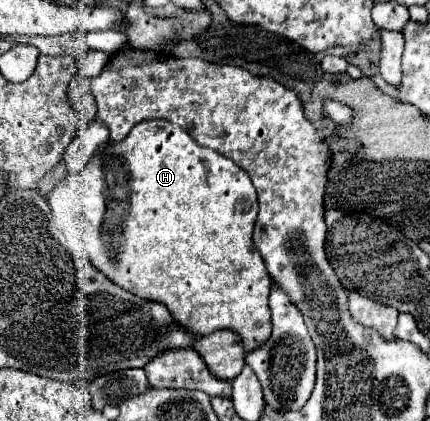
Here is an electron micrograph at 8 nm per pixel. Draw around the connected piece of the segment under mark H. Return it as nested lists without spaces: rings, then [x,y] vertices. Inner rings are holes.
[[[146,120],[146,122],[136,124],[122,142],[116,142],[116,144],[104,148],[104,152],[100,152],[100,156],[94,154],[94,158],[86,164],[86,168],[82,172],[64,176],[64,180],[48,194],[48,204],[54,212],[54,216],[74,218],[76,222],[82,224],[82,242],[88,250],[88,258],[102,274],[106,274],[114,284],[118,284],[120,288],[124,288],[130,294],[136,294],[144,300],[166,304],[166,308],[170,310],[176,324],[182,326],[184,332],[188,332],[190,336],[200,338],[200,336],[206,336],[214,330],[228,328],[228,330],[234,330],[242,338],[246,352],[262,346],[270,338],[272,316],[270,316],[268,296],[270,296],[272,280],[270,280],[270,274],[264,266],[262,256],[256,252],[254,242],[252,242],[254,222],[256,222],[256,214],[258,214],[256,190],[250,182],[250,176],[236,162],[232,162],[230,158],[222,156],[216,150],[210,150],[210,148],[196,144],[186,130],[178,128],[176,124],[170,124],[168,120]]]

